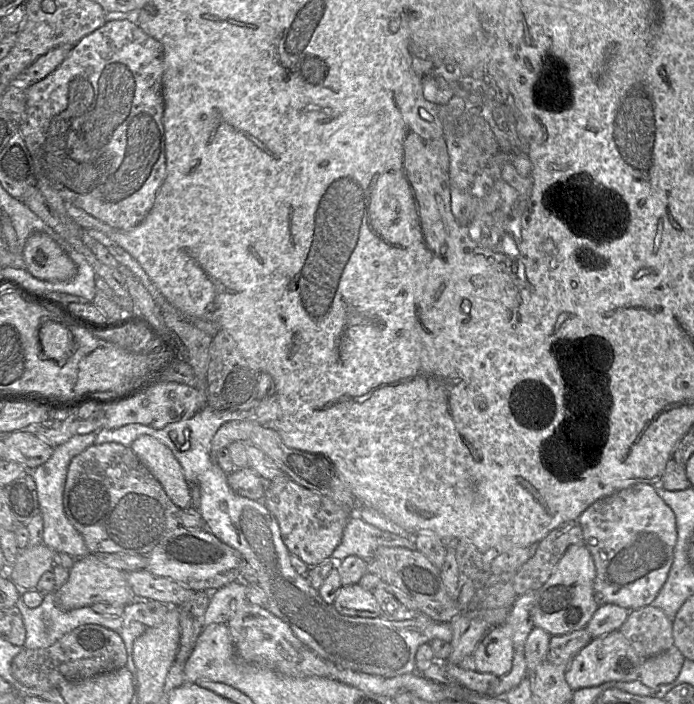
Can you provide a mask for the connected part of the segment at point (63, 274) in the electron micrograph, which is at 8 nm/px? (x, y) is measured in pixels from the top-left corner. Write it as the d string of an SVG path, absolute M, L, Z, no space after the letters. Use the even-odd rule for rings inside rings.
M42 232L33 233L28 237L23 259L26 270L43 281L68 281L77 272L77 267L71 258L50 236Z

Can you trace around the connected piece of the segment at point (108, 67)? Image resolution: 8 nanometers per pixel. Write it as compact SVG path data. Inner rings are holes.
M107 21L83 37L52 73L25 91L26 110L18 130L32 157L36 179L48 183L65 202L114 228L127 230L141 223L166 176L163 74L162 44L135 23Z

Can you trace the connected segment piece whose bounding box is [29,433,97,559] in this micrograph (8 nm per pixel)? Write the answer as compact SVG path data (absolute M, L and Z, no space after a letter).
M97 433L74 435L64 444L54 448L50 459L41 466L29 471L36 484L40 514L43 519L43 542L53 552L63 552L79 559L86 556L89 550L83 537L75 530L67 519L63 508L63 492L67 471L71 460L94 444Z

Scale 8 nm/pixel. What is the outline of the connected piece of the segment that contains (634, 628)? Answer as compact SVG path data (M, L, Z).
M648 605L630 610L619 631L644 660L674 646L672 624L661 609Z

